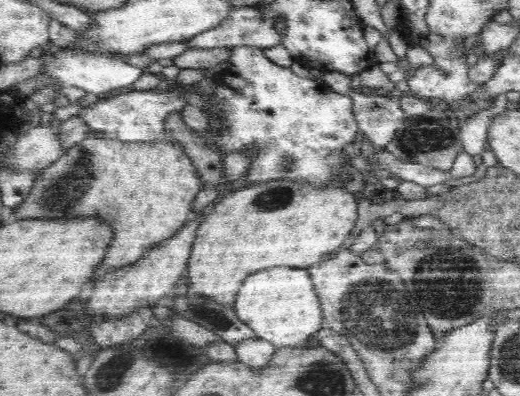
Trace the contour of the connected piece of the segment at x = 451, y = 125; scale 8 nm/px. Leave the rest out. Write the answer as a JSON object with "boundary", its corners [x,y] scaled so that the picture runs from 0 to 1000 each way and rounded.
{"boundary":[[[844,273],[817,290],[781,295],[775,316],[763,323],[754,354],[738,376],[771,407],[821,417],[844,432],[863,432],[871,422],[875,396],[892,381],[883,346],[885,311],[875,298],[873,280]]]}

